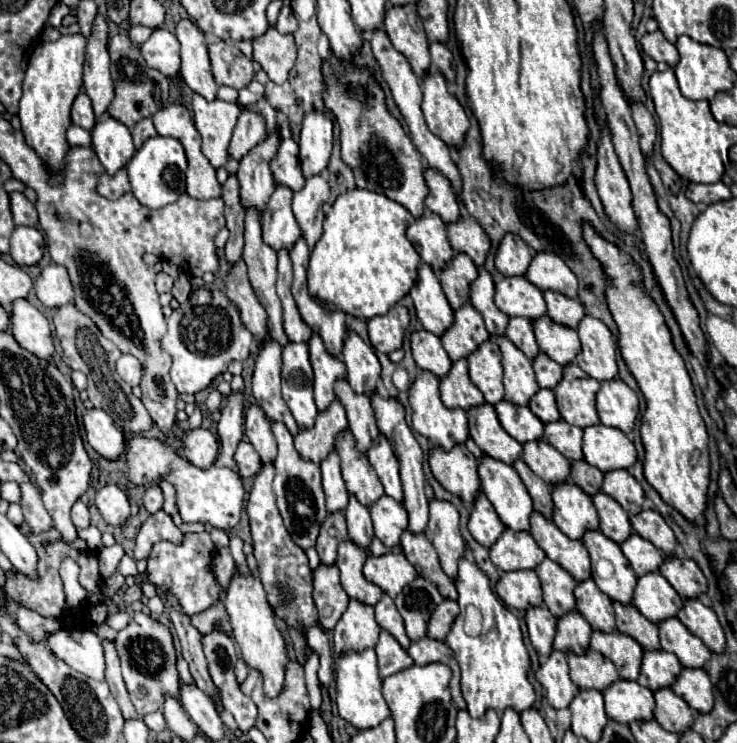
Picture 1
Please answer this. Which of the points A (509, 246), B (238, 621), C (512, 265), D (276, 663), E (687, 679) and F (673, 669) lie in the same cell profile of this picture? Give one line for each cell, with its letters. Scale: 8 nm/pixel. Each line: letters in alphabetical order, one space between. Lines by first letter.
A C
B D
E
F

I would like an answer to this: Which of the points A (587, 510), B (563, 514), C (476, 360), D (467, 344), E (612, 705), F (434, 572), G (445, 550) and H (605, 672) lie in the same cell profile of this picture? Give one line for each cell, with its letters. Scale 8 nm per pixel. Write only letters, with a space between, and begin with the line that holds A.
A B
C
D
E
F
G
H

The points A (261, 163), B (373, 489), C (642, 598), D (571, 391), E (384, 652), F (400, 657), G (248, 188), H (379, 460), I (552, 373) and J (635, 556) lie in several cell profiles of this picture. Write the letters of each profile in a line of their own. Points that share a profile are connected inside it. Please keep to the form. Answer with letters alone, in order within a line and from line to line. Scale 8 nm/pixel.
A G
B
C
D
E F
H
I
J

